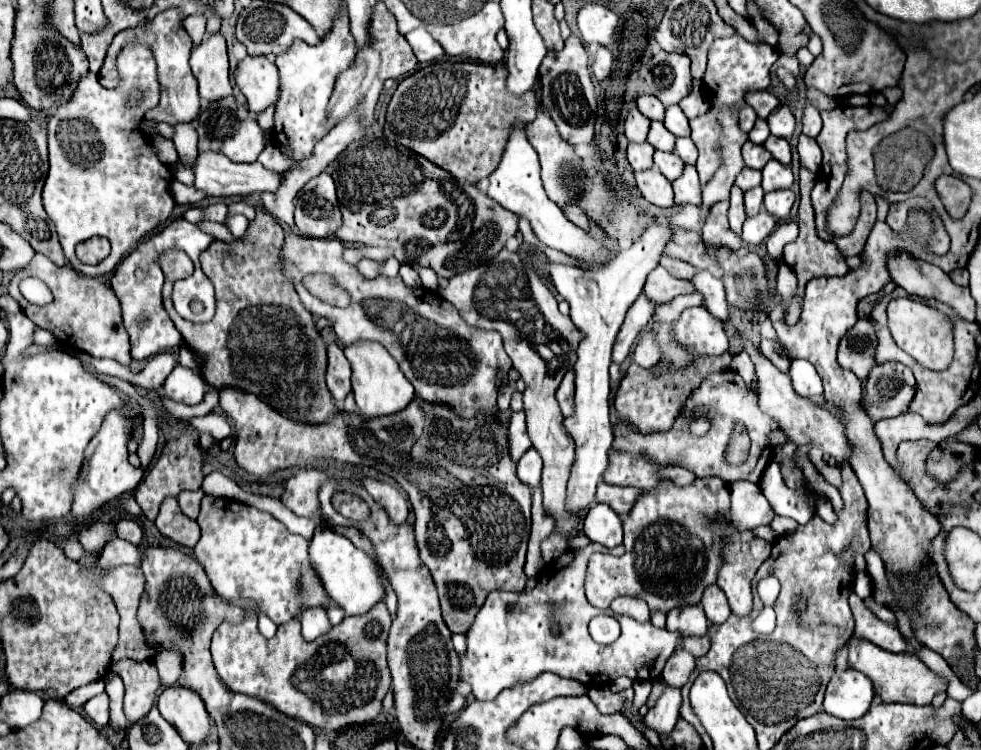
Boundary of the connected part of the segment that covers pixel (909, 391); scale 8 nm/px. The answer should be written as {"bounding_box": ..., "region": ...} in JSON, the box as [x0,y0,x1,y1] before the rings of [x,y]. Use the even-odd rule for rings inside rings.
{"bounding_box":[861,362,913,422],"region":[[[885,362],[871,370],[861,406],[871,422],[879,422],[883,418],[895,418],[903,414],[913,394],[913,370],[901,362]]]}

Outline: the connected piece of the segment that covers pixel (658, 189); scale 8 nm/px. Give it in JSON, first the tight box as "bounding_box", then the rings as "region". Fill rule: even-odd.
{"bounding_box":[635,168,675,208],"region":[[[657,168],[635,172],[635,182],[647,202],[661,208],[671,208],[675,204],[671,182]]]}

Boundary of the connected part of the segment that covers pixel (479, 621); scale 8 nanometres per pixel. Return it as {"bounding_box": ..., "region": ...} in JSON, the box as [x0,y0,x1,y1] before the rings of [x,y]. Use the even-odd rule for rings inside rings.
{"bounding_box":[461,542,681,700],"region":[[[591,542],[581,550],[571,550],[571,554],[567,550],[541,570],[533,590],[523,594],[495,590],[487,596],[467,632],[467,652],[461,658],[461,680],[471,684],[477,700],[493,700],[501,690],[515,686],[515,682],[533,680],[543,672],[579,680],[587,686],[607,684],[619,676],[627,676],[631,680],[661,678],[667,658],[681,642],[679,632],[669,632],[667,628],[657,628],[651,622],[639,622],[631,616],[607,610],[607,614],[621,624],[621,636],[609,646],[597,644],[589,636],[589,620],[603,614],[587,602],[583,590],[587,560],[593,552],[611,552],[613,556],[621,556],[625,548],[617,546],[609,550]],[[507,606],[515,606],[515,610],[507,612]],[[553,624],[559,626],[559,634],[553,634]]]}

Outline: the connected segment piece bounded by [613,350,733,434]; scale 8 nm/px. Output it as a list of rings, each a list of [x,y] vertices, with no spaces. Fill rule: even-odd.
[[[727,350],[725,354],[721,354],[719,358],[699,358],[689,370],[685,372],[677,372],[677,370],[667,370],[663,376],[651,376],[649,370],[631,364],[627,368],[625,378],[621,380],[619,392],[615,396],[615,408],[617,414],[621,418],[621,422],[631,424],[635,430],[643,432],[643,434],[651,434],[651,432],[667,432],[681,408],[681,398],[691,394],[711,372],[721,372],[727,370],[731,364],[731,352]]]

